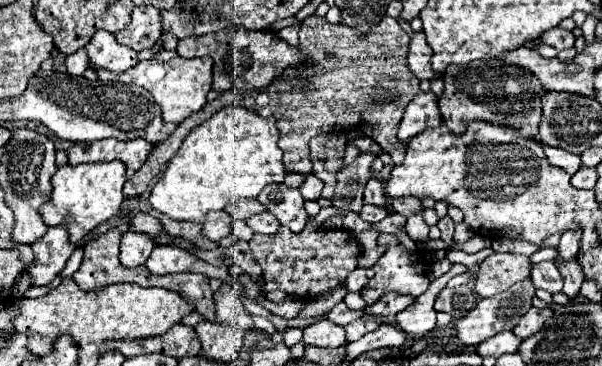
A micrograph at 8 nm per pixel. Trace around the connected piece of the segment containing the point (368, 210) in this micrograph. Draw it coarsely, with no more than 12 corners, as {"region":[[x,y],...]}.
{"region":[[365,204],[359,212],[367,224],[377,224],[387,216],[383,208]]}

